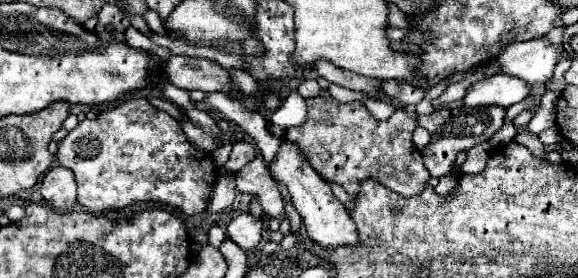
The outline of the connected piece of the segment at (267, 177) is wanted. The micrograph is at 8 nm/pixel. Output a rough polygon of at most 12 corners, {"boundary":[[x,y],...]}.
{"boundary":[[261,155],[235,175],[241,193],[255,193],[263,211],[285,211],[279,189]]}

